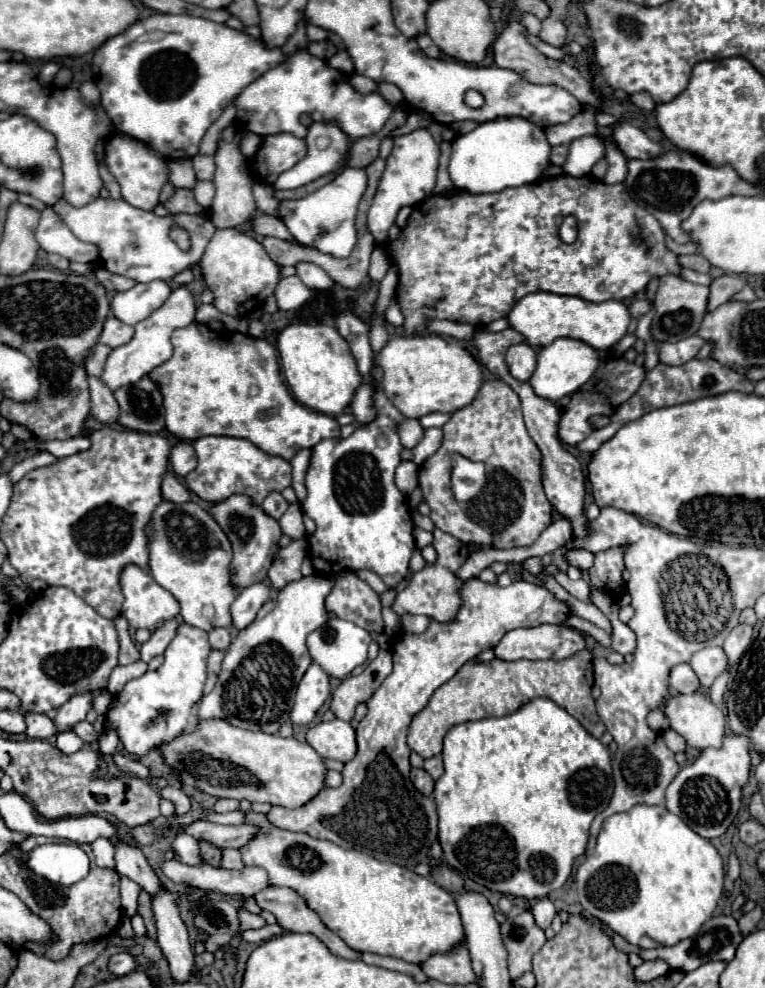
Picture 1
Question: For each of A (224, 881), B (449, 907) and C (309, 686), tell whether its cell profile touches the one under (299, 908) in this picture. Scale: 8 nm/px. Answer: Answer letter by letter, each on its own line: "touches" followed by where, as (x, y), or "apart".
A: touches (260, 890)
B: touches (318, 916)
C: apart

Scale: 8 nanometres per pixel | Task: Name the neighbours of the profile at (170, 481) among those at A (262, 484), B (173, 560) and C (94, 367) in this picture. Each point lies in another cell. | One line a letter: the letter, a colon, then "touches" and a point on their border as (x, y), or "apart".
A: touches (185, 485)
B: touches (175, 502)
C: apart

